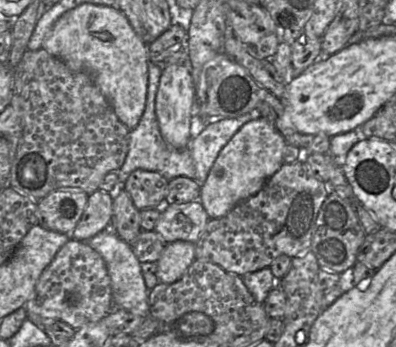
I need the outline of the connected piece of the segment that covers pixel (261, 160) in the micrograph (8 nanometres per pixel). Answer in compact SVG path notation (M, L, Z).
M265 117L247 122L224 146L201 186L200 202L210 219L221 218L238 203L256 195L284 164L287 142Z

